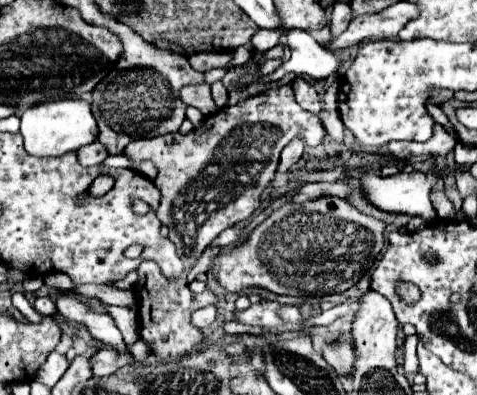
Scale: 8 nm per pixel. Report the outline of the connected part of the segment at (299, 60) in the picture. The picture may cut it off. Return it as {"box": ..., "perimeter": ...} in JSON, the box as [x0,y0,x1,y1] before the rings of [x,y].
{"box":[283,30,341,80],"perimeter":[[[303,30],[285,32],[291,58],[283,64],[283,72],[293,72],[295,76],[307,76],[311,80],[325,80],[339,72],[341,62],[331,50],[325,50]]]}

